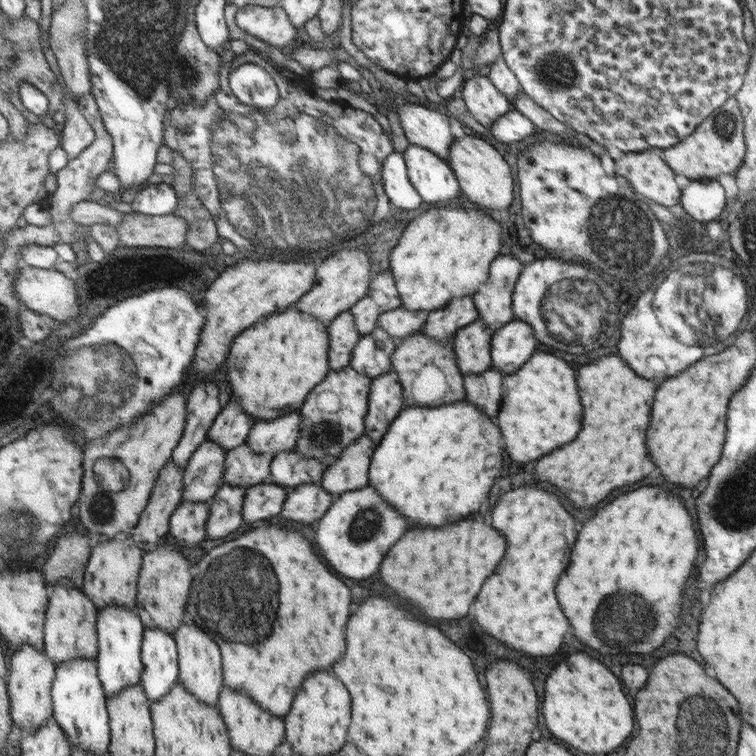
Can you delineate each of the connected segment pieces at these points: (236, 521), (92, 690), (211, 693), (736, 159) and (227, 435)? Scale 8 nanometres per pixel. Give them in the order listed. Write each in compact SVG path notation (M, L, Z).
M223 486L210 500L210 516L206 523L206 540L224 538L240 528L245 528L243 518L243 503L245 502L245 490L240 486Z
M79 658L58 666L57 682L54 683L55 717L66 729L75 751L76 747L106 754L113 743L113 718L109 709L109 696L101 679L99 659Z
M186 620L186 622L175 632L180 654L181 654L181 678L180 680L187 684L190 692L193 692L201 701L208 706L216 706L218 694L221 694L222 688L222 659L218 642L210 636L210 632L200 628L195 621Z
M736 99L726 107L719 108L694 136L682 139L673 147L664 149L665 159L678 174L684 174L690 180L716 179L720 174L735 174L746 158L745 120L741 104Z
M231 398L222 408L222 412L218 414L208 436L210 436L210 440L221 444L222 450L228 452L246 442L254 424L255 422L252 422L252 418L248 416L240 403Z

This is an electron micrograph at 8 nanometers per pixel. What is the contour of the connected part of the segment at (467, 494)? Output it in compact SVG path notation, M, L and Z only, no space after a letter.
M459 400L445 405L440 405L438 408L422 406L418 404L409 404L399 412L399 416L390 424L386 435L381 439L380 446L374 450L371 463L369 466L369 484L372 488L376 489L376 492L382 496L386 496L386 500L390 500L390 504L394 504L394 508L402 508L402 512L406 512L406 516L410 516L410 526L444 526L446 522L458 522L460 518L468 518L470 514L478 512L480 504L488 498L488 492L494 484L494 478L498 476L498 470L504 462L504 440L502 440L502 434L500 434L500 428L480 410L476 408L474 404L470 404L470 401Z

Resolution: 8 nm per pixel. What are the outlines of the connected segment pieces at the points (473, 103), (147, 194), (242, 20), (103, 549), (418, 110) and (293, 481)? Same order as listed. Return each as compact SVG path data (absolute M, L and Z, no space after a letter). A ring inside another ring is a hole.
M470 73L465 77L464 88L462 88L462 95L460 95L460 98L465 101L467 110L472 116L486 128L491 127L491 124L496 119L499 119L500 116L509 111L508 104L510 104L510 99L496 89L488 77L479 76L477 73Z
M163 182L155 183L139 193L132 206L138 212L154 216L175 214L179 207L179 196L174 186Z
M250 5L240 8L236 14L236 23L244 32L261 38L276 48L282 49L282 46L288 46L292 40L296 40L296 28L290 24L281 7Z
M137 540L102 542L93 548L93 555L85 574L85 591L99 610L106 607L132 607L138 609L140 572L144 568L144 550Z
M411 103L400 106L396 113L410 143L431 150L449 164L449 148L456 136L446 115Z
M294 451L280 452L272 459L268 481L293 490L302 484L320 484L324 470L325 464L316 458L306 458Z

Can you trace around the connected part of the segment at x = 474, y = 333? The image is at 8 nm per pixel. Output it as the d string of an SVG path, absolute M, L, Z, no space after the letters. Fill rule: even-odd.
M480 318L457 330L452 340L462 373L480 375L493 366L494 332L495 330Z

